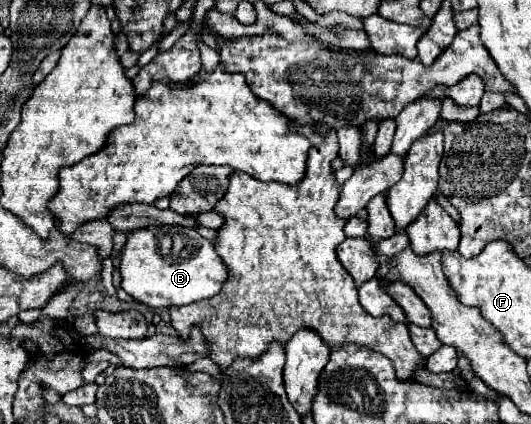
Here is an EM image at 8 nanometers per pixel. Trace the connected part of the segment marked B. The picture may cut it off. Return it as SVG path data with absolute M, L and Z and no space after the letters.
M153 226L153 230L131 230L127 242L121 250L121 288L133 296L137 302L143 302L151 308L163 306L183 306L203 298L211 298L221 290L225 282L225 264L215 252L211 240L197 234L195 228L189 226Z

